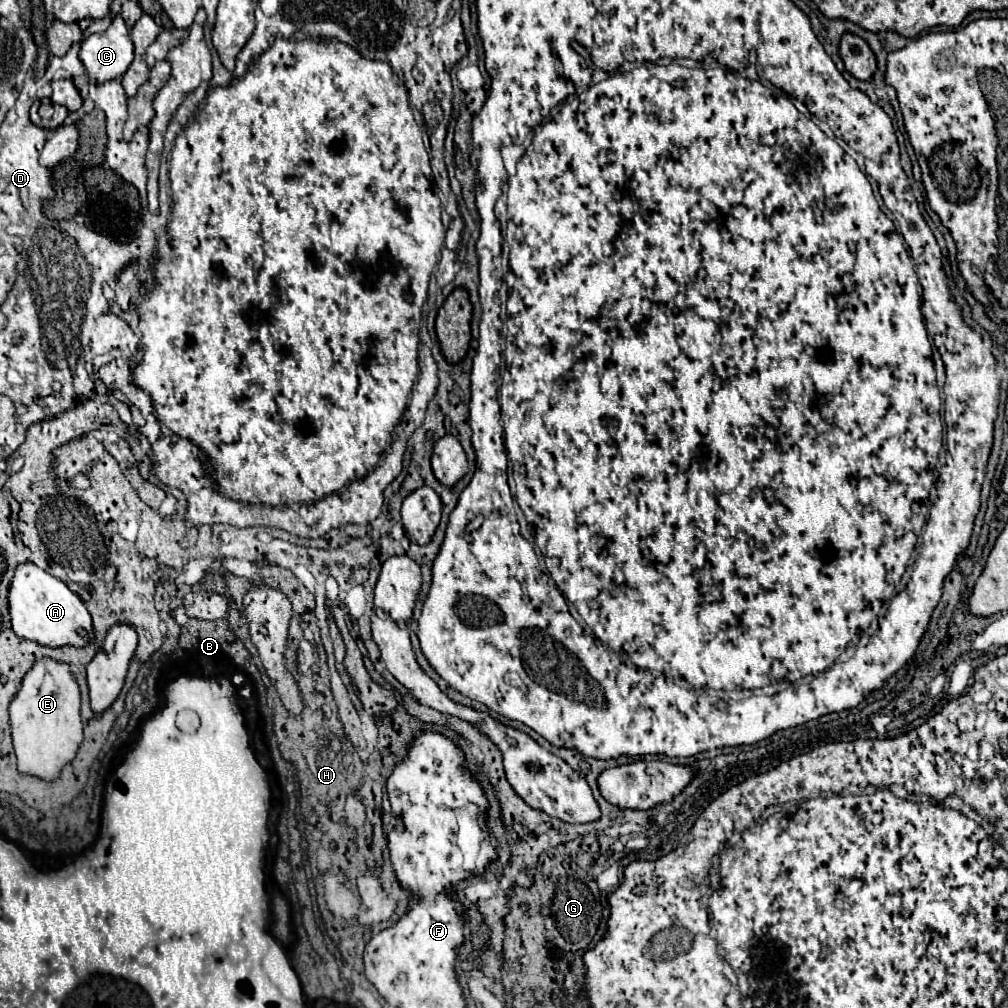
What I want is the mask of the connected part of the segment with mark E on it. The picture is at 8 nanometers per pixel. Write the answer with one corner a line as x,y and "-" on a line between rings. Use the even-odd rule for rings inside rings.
39,659
25,675
21,689
9,705
12,743
19,773
51,781
57,779
61,769
75,759
83,741
79,705
81,693
69,667
53,659

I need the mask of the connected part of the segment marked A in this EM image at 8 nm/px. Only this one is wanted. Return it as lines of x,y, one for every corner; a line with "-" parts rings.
33,563
17,567
9,589
11,625
17,637
45,647
85,647
95,639
93,619
85,603
61,579
49,575

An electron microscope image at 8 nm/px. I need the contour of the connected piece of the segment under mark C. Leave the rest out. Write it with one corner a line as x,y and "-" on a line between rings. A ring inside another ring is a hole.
115,17
107,31
95,33
95,35
87,37
81,43
79,59
85,65
89,83
107,83
107,79
119,79
119,77
123,77
123,73
127,71
127,67
133,61
133,43
129,39
129,31
127,31
127,25
123,23
123,19

